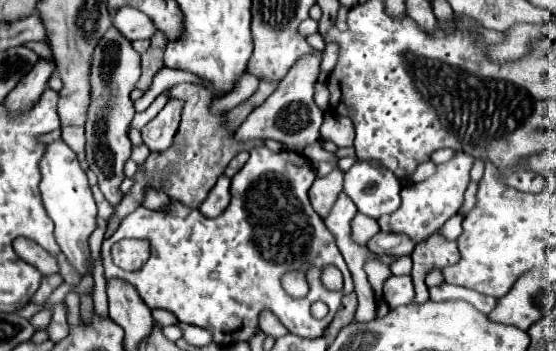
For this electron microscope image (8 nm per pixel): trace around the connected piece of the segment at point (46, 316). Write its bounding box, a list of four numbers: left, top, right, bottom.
[31,309,51,329]

